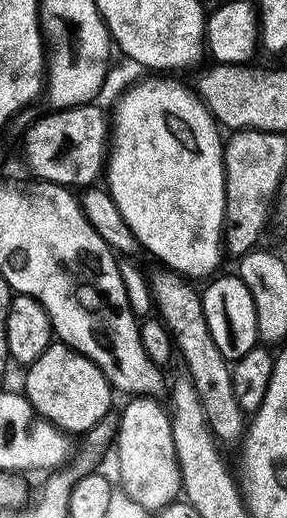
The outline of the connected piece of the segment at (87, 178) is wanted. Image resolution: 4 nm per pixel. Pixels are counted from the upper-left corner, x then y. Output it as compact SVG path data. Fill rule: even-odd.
M98 104L53 111L30 126L25 134L25 157L32 180L55 183L59 187L80 189L102 178L109 154L111 123Z

